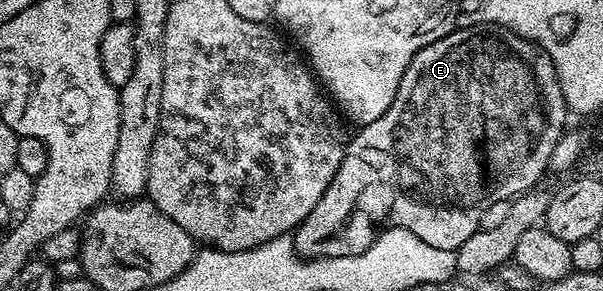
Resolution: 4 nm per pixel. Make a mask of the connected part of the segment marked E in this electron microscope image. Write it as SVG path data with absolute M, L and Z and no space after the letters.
M475 23L475 28L457 28L455 27L444 38L432 42L432 46L424 46L408 62L408 70L404 70L404 78L400 78L400 90L396 90L396 98L376 122L361 125L358 132L347 143L346 153L340 162L340 170L336 170L336 178L324 190L324 198L316 202L316 207L312 209L312 214L304 218L304 222L299 228L295 228L292 233L294 241L294 250L299 256L318 260L321 256L324 258L344 258L345 256L355 256L364 254L368 246L372 246L378 238L378 233L387 228L399 228L408 230L420 238L420 242L428 242L428 246L436 246L439 250L448 250L457 252L472 234L476 234L482 227L484 210L492 206L492 202L501 200L513 200L515 196L526 192L528 189L535 187L542 175L547 175L549 159L552 157L552 150L564 133L567 127L566 116L568 109L566 99L562 93L562 83L556 74L556 66L552 58L538 44L532 40L526 40L520 34L512 30L502 28L499 24Z

